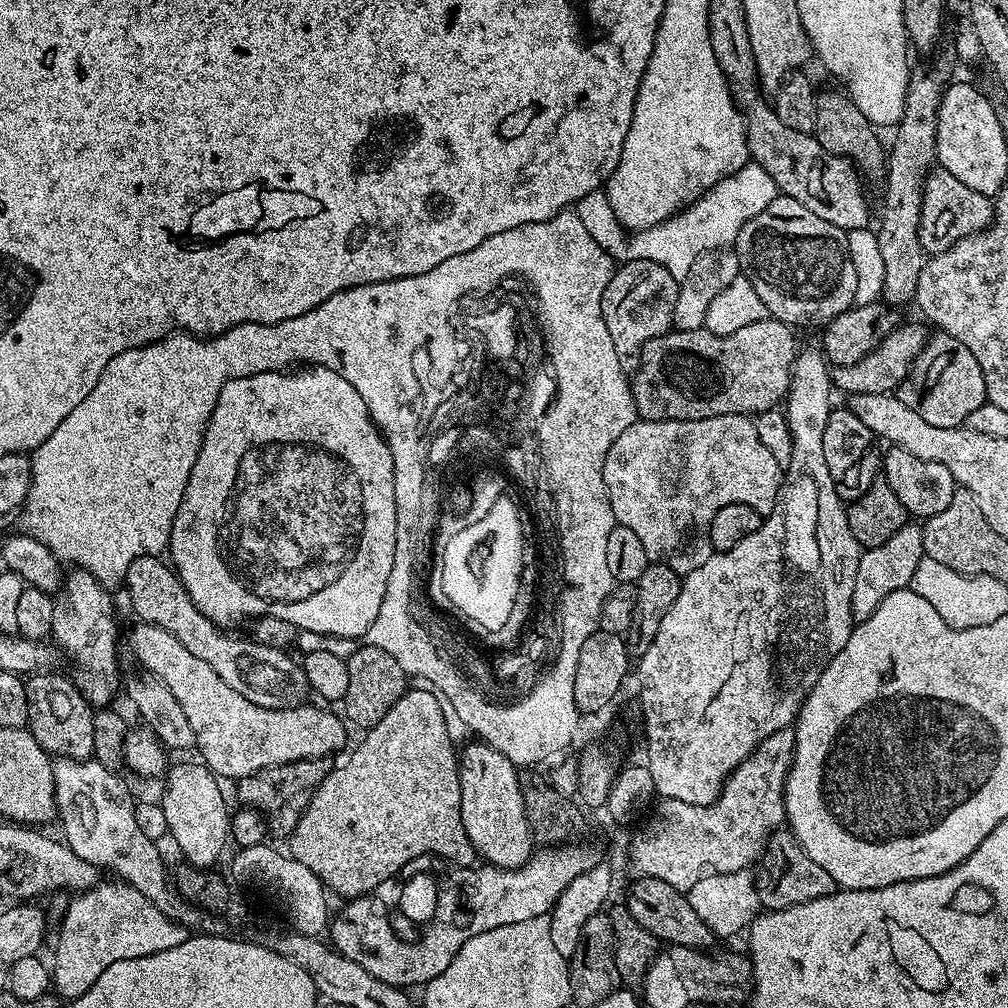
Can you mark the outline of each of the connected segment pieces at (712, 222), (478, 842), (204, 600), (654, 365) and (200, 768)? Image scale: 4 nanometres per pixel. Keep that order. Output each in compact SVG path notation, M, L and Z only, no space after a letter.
M755 162L745 164L742 170L724 176L709 192L702 194L693 204L683 208L681 212L663 220L657 228L649 228L646 232L632 232L627 240L625 229L620 227L616 215L608 204L608 197L603 191L591 192L587 200L579 205L578 211L582 222L590 230L590 234L608 252L608 255L627 262L629 260L656 260L677 282L682 282L694 266L694 262L702 254L715 248L726 248L735 245L742 226L750 218L754 218L770 206L778 195L774 178L762 170Z
M475 743L458 756L462 826L476 848L477 857L485 856L488 859L485 861L494 868L520 868L534 855L534 837L526 818L517 765L489 744Z
M312 366L312 367L309 367L309 368L308 368L308 369L307 369L307 370L300 370L300 371L297 371L297 372L300 372L300 373L298 373L298 374L297 374L297 376L288 376L288 375L292 375L292 374L285 374L285 373L284 373L284 372L283 372L283 371L278 371L278 372L259 372L259 373L258 373L258 374L250 374L250 375L249 375L249 376L243 376L243 377L242 377L242 378L234 378L234 379L233 379L233 380L231 380L231 381L230 381L230 382L226 382L226 386L222 386L222 394L218 394L218 402L217 402L217 403L216 403L216 405L215 405L215 406L214 406L214 410L213 410L213 411L212 411L212 417L211 417L211 418L210 418L210 422L209 422L209 423L208 423L208 425L207 425L207 426L206 426L206 430L205 430L205 431L204 431L204 441L203 441L203 442L202 442L202 446L201 446L201 447L200 447L200 449L199 449L199 450L198 450L198 458L197 458L197 459L196 459L196 461L195 461L195 462L194 462L194 470L190 470L190 482L186 482L186 494L185 494L185 495L184 495L184 497L183 497L183 498L182 498L182 506L178 506L178 514L177 514L177 515L176 515L176 517L175 517L175 518L174 518L174 526L173 526L173 527L172 527L172 533L171 533L171 534L170 534L170 538L169 538L169 539L168 539L168 547L167 547L167 551L168 551L168 552L169 552L169 553L171 553L171 552L172 552L172 556L171 556L171 555L170 555L170 563L171 563L171 565L172 565L172 567L173 567L173 568L175 568L175 569L176 569L176 574L177 574L177 576L179 576L179 578L180 578L180 581L181 581L181 582L183 582L183 583L184 583L184 585L185 585L185 586L186 586L186 590L187 590L187 591L188 591L188 593L189 593L189 594L190 594L190 598L191 598L191 599L192 599L192 601L193 601L193 602L194 602L194 606L198 606L198 610L199 610L199 611L200 611L200 612L201 612L201 613L202 613L202 614L206 614L206 618L210 618L210 619L211 619L211 620L213 620L213 621L214 621L214 622L215 622L215 623L216 623L216 624L218 624L218 625L221 625L221 626L232 626L232 625L228 625L228 624L240 624L240 623L242 623L242 622L243 622L243 620L246 620L246 621L245 621L245 622L248 622L248 621L251 621L251 620L252 620L252 619L253 619L253 618L257 618L257 617L259 617L259 616L264 616L264 615L266 615L266 614L270 614L270 615L276 615L276 616L277 616L277 617L278 617L278 618L284 618L284 619L288 619L288 620L289 620L289 621L290 621L290 622L292 622L292 623L294 623L294 624L296 624L296 625L297 625L297 627L298 627L298 628L299 628L299 629L304 629L304 630L306 630L306 631L316 631L316 632L322 632L322 633L328 633L328 634L330 634L330 635L338 635L338 636L347 636L347 637L349 637L349 638L360 638L360 637L363 637L363 634L364 634L364 632L365 632L365 631L366 631L366 630L370 630L370 626L371 626L371 625L372 625L372 623L373 623L373 622L374 622L374 620L375 620L375 619L376 619L376 618L378 618L378 612L379 612L379 611L380 611L380 610L382 610L382 600L383 600L383 599L384 599L384 598L386 598L386 586L387 586L387 585L388 585L388 583L389 583L389 582L390 582L390 570L394 570L394 546L395 546L395 545L396 545L396 503L395 503L395 502L394 502L394 462L393 462L393 461L392 461L392 455L391 455L391 454L390 454L390 450L389 450L389 449L388 449L388 443L386 443L386 441L385 441L385 440L384 440L384 437L383 437L383 436L381 436L381 435L380 435L380 429L379 429L379 428L377 428L377 427L376 427L376 425L375 425L375 424L373 424L373 422L372 422L372 416L371 416L371 415L370 415L370 413L369 413L369 412L368 412L368 407L367 407L367 406L366 406L366 402L362 402L362 394L358 394L358 390L354 390L354 386L350 386L350 382L346 382L346 378L342 378L342 374L338 374L338 373L337 373L337 372L335 372L335 371L334 371L334 370L330 370L330 369L329 369L329 368L322 368L322 367L319 367L319 366Z
M766 319L750 322L734 334L714 334L702 327L698 330L677 332L669 330L664 335L646 342L640 351L640 361L631 373L632 397L636 414L642 420L701 420L711 416L747 416L764 412L787 397L792 381L792 364L796 361L798 343L789 325L781 320Z
M197 761L171 765L167 780L160 803L166 815L169 835L174 836L187 863L196 868L212 868L230 840L230 808L226 806L219 777L206 764Z

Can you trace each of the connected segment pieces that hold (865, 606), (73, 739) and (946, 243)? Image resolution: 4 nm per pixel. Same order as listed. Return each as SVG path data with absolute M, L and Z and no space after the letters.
M906 526L894 534L894 538L886 538L882 546L865 548L861 551L858 562L858 575L854 577L854 598L852 599L852 618L859 622L870 618L874 610L890 594L909 587L914 578L914 570L918 570L918 562L924 554L924 534L919 527Z
M48 670L27 677L28 723L33 738L53 757L88 762L93 759L94 709L75 683L64 676L51 676Z
M936 166L924 179L924 197L922 198L922 218L918 226L920 245L929 257L950 250L962 238L982 232L991 225L994 219L994 200L986 194L978 194L978 190L970 190L970 186L958 182L950 170Z

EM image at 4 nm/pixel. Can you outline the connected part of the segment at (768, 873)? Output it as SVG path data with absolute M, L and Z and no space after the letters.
M781 830L769 839L764 855L755 865L754 883L761 905L774 912L828 896L838 888L830 874L826 874L826 870L822 870L822 866L818 866L818 862L810 858L810 854L806 854L806 850L788 830Z

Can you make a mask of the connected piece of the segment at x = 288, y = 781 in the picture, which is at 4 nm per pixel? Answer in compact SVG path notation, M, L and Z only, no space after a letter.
M328 758L319 760L295 760L289 764L273 764L270 768L260 768L249 776L241 776L235 781L236 796L239 803L252 808L264 817L269 833L274 837L291 837L292 831L298 826L302 814L312 801L318 786L332 771L333 761Z

